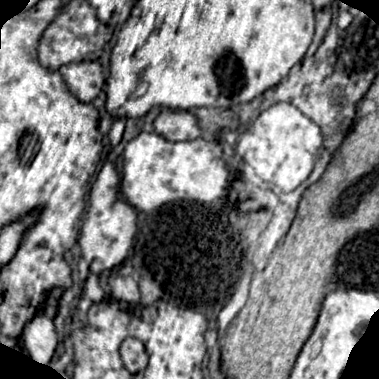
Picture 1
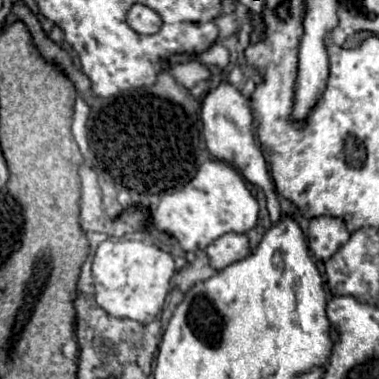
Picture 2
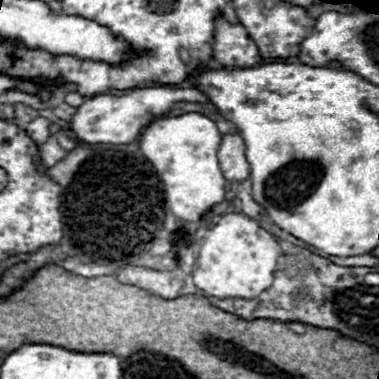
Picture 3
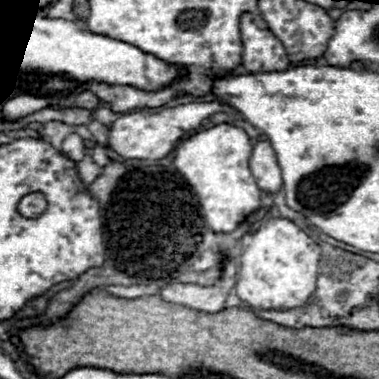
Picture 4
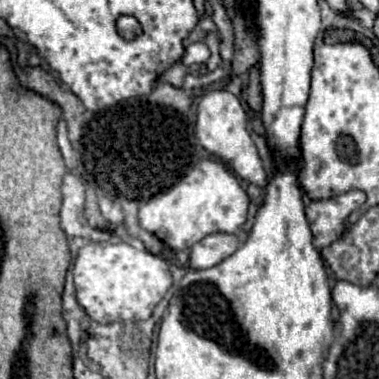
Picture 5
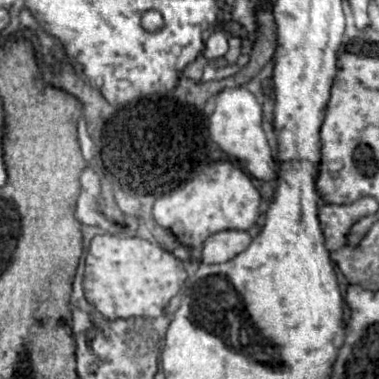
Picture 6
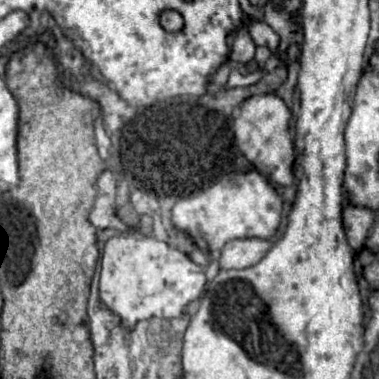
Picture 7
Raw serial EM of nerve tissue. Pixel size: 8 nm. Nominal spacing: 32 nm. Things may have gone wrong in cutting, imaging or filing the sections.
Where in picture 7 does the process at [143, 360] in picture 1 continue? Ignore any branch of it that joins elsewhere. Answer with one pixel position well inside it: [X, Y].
[172, 21]

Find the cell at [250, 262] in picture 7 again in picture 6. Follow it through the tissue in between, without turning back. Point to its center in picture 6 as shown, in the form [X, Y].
[228, 244]

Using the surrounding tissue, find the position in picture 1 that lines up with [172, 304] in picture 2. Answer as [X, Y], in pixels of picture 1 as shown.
[255, 105]

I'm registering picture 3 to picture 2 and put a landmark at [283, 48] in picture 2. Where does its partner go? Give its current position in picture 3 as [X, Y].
[48, 65]

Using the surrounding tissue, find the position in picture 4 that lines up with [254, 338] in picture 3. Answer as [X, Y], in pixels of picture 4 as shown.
[301, 343]

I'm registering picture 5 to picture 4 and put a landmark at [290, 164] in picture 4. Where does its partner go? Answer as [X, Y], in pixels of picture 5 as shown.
[224, 271]

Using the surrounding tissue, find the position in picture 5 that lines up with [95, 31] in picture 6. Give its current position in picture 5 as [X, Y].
[69, 39]

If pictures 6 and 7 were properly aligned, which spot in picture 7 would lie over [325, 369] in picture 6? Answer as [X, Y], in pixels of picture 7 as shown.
[343, 375]

